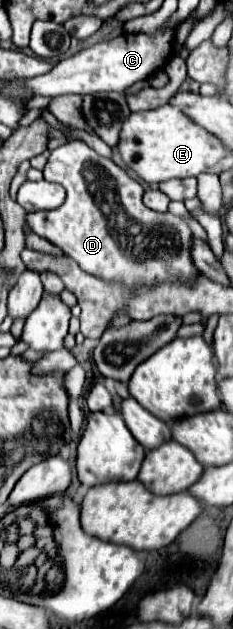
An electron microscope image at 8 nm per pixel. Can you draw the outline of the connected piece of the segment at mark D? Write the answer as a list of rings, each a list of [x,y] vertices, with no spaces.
[[[69,140],[67,144],[51,150],[49,160],[55,160],[57,172],[65,172],[65,202],[55,210],[28,213],[25,222],[29,228],[59,246],[69,254],[83,270],[101,276],[103,280],[121,280],[125,286],[135,288],[151,282],[171,282],[179,276],[191,276],[195,266],[189,256],[189,242],[193,238],[189,226],[171,212],[153,212],[143,204],[143,188],[137,180],[129,178],[117,164],[109,158],[99,156],[81,140]]]

